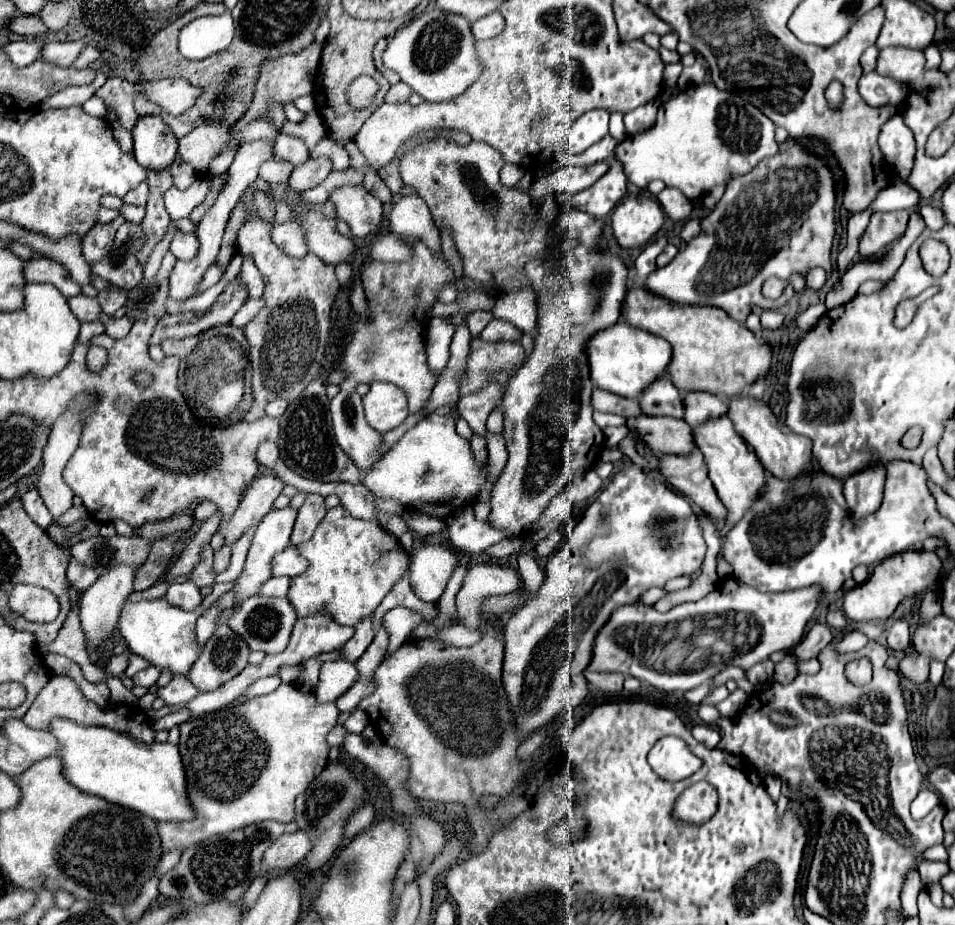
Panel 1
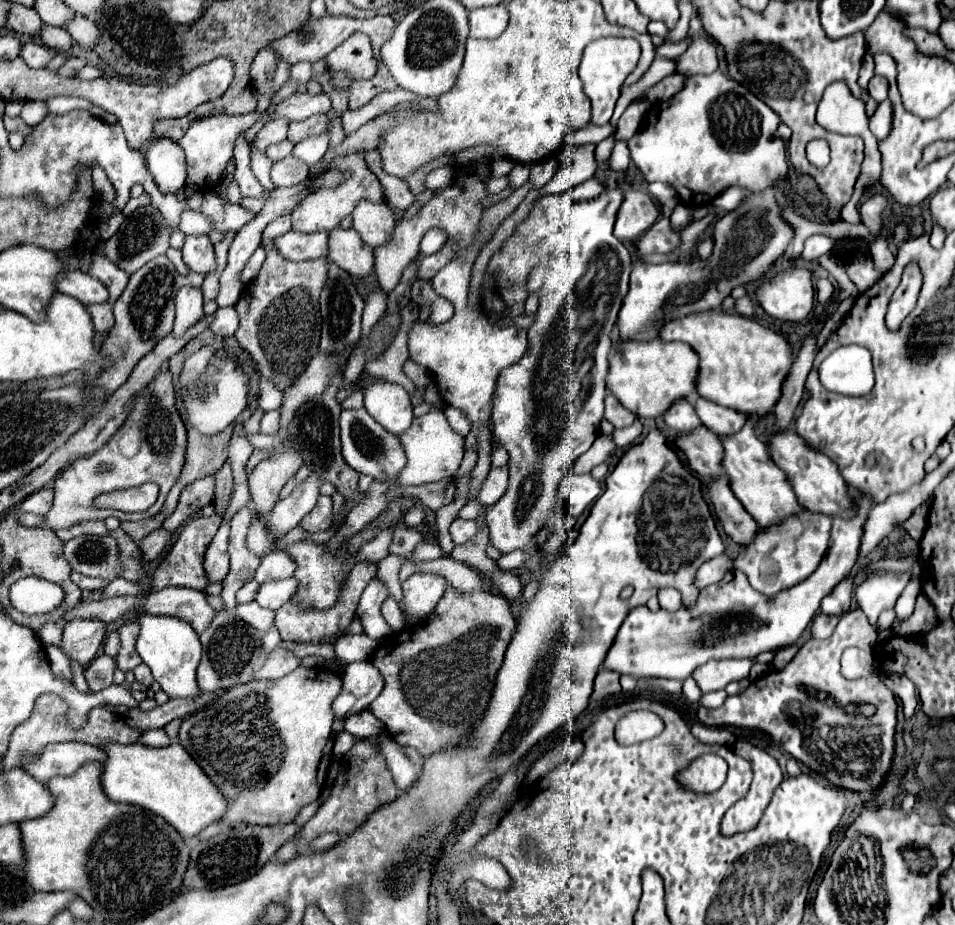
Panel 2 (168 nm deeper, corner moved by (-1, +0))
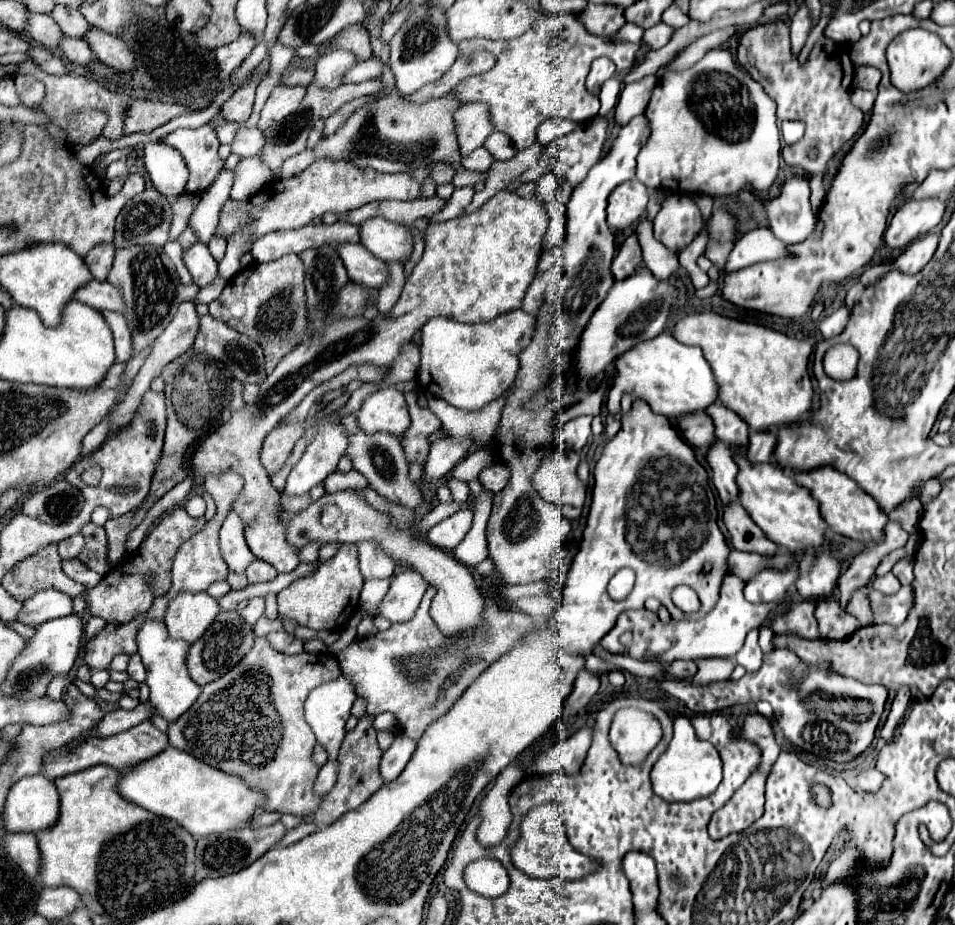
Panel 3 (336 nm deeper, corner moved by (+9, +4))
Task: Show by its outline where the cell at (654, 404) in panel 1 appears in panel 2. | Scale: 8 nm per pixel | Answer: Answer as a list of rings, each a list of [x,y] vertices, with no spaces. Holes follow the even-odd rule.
[[[686,398],[674,400],[672,406],[662,414],[662,420],[674,432],[690,432],[692,428],[700,426],[700,420],[694,412],[694,406]]]

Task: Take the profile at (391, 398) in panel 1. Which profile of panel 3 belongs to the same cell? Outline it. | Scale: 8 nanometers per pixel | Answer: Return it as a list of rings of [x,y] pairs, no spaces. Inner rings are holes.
[[[390,386],[370,394],[358,412],[358,426],[366,434],[388,432],[402,436],[410,426],[408,404],[402,392]]]

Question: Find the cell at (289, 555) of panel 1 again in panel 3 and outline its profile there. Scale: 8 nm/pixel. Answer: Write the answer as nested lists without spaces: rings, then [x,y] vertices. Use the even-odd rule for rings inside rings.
[[[254,560],[248,568],[246,568],[246,576],[248,576],[248,582],[250,584],[256,584],[256,582],[270,582],[276,578],[276,568],[262,562],[262,560]]]

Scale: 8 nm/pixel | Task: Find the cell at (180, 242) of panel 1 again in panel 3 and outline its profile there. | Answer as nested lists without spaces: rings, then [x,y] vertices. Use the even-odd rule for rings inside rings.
[[[202,242],[194,244],[188,252],[184,252],[184,262],[192,274],[194,284],[204,288],[210,282],[214,282],[214,278],[218,274],[218,262],[212,258],[206,244],[202,244]]]

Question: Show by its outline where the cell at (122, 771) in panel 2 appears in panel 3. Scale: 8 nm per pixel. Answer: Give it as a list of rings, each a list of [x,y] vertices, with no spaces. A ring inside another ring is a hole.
[[[172,746],[154,760],[124,772],[118,788],[126,800],[146,808],[148,812],[182,824],[192,832],[194,838],[240,830],[262,812],[266,802],[266,794],[248,786],[240,776],[212,768],[206,762]]]

